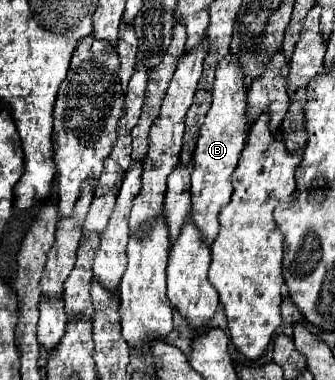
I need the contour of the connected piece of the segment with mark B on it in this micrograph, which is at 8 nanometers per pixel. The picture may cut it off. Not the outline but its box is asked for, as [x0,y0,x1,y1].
[191,58,247,244]

